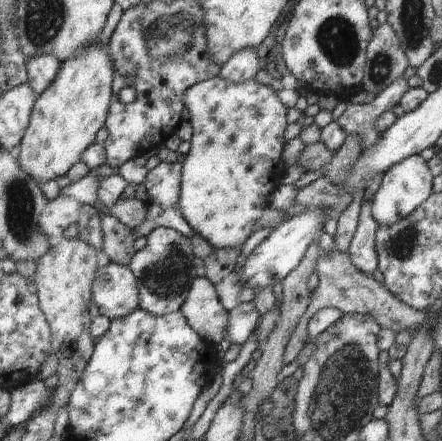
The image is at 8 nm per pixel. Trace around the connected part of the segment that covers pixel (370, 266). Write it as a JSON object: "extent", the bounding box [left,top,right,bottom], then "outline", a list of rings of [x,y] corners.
{"extent":[347,200,378,276],"outline":[[[373,200],[361,203],[359,222],[347,253],[354,267],[369,276],[373,276],[377,268],[375,233],[378,225],[371,214],[372,205]]]}

